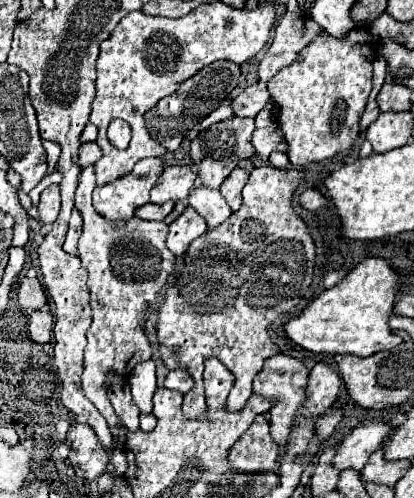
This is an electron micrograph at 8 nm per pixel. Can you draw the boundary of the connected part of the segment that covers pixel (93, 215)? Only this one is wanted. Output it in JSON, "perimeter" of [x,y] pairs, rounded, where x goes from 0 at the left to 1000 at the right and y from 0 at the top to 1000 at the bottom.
{"perimeter":[[[210,333],[191,353],[191,373],[181,386],[181,414],[200,434],[200,470],[191,478],[191,518],[200,538],[215,550],[215,586],[220,586],[220,622],[225,651],[210,663],[205,695],[205,739],[196,751],[196,775],[205,795],[234,815],[268,855],[268,871],[292,888],[302,880],[297,851],[273,827],[273,815],[258,799],[258,747],[273,735],[307,755],[326,731],[360,723],[370,715],[365,687],[350,671],[350,643],[360,631],[360,610],[379,602],[379,590],[403,570],[403,558],[423,534],[423,514],[399,494],[403,458],[399,446],[336,442],[258,442],[249,438],[220,406],[220,386],[229,378],[225,333]]]}

